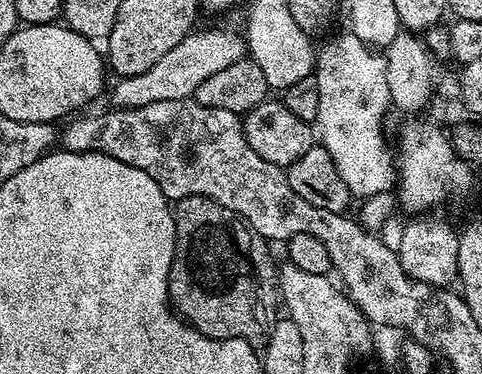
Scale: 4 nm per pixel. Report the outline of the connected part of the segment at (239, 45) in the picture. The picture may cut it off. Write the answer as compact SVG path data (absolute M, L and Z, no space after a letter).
M195 30L184 37L180 45L170 52L164 53L152 69L144 69L144 73L124 75L115 78L109 84L109 106L114 109L136 109L140 105L152 105L154 101L180 101L189 99L194 91L212 73L220 73L220 69L228 69L228 65L236 65L236 61L247 58L246 40L234 31L201 31Z

